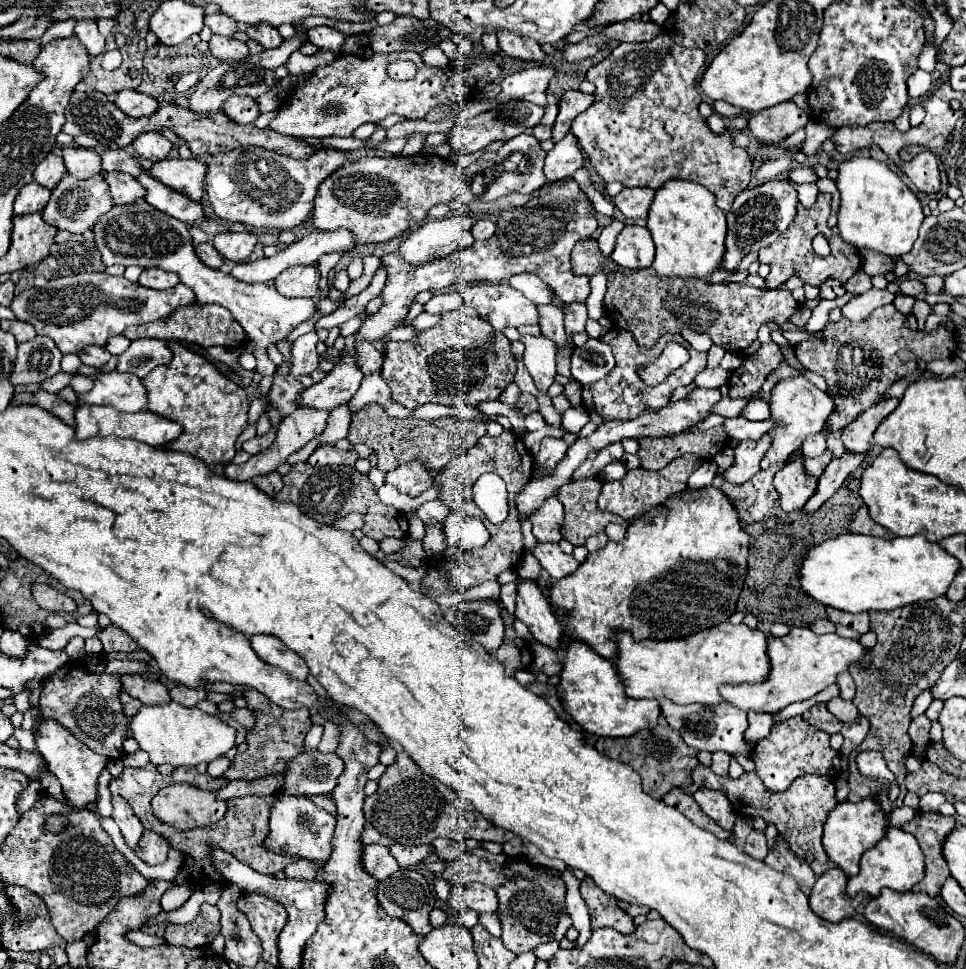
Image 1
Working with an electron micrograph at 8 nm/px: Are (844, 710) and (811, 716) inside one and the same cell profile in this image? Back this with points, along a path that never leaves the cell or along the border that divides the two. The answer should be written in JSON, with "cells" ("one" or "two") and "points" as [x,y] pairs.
{"cells":"two","points":[[826,704],[828,711],[830,711],[832,715],[838,717],[838,719],[840,719],[840,721],[843,721],[845,724]]}

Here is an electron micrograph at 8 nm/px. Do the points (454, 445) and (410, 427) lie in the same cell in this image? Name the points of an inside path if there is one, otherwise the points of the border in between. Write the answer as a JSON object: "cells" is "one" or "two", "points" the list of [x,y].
{"cells":"one","points":[[445,438],[417,423]]}

